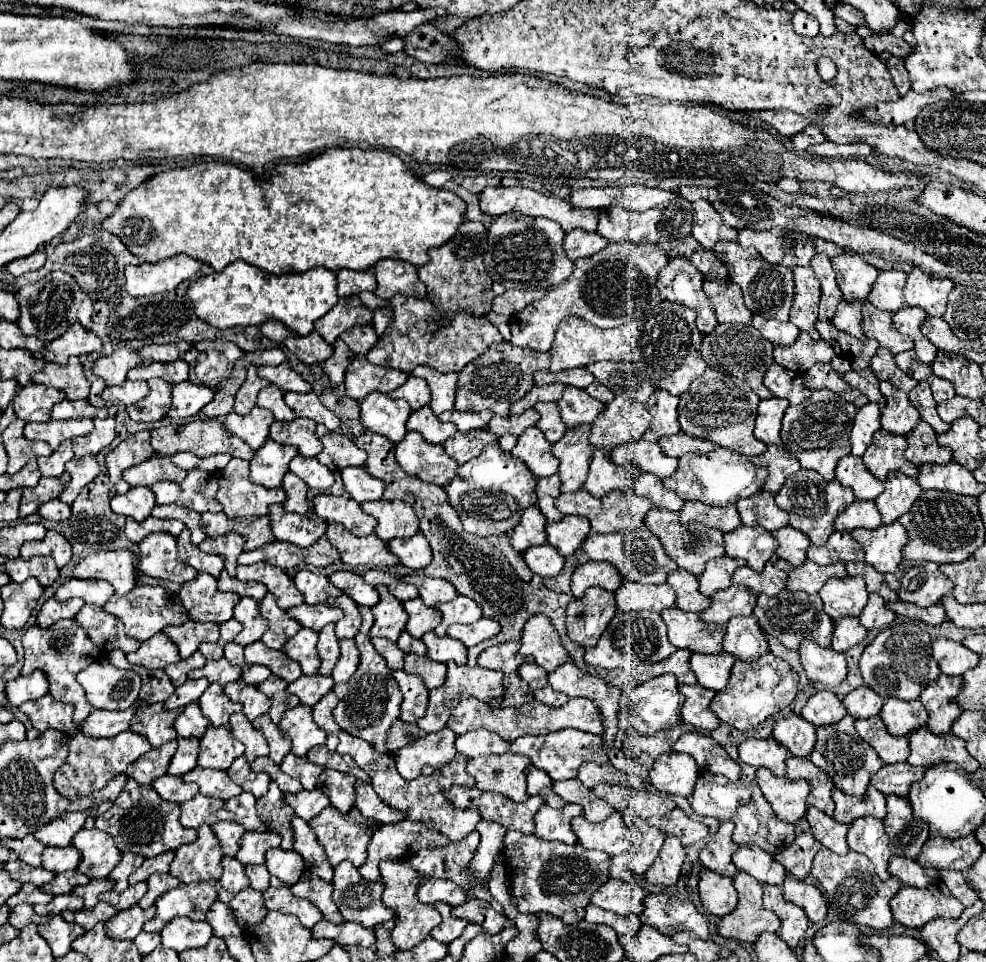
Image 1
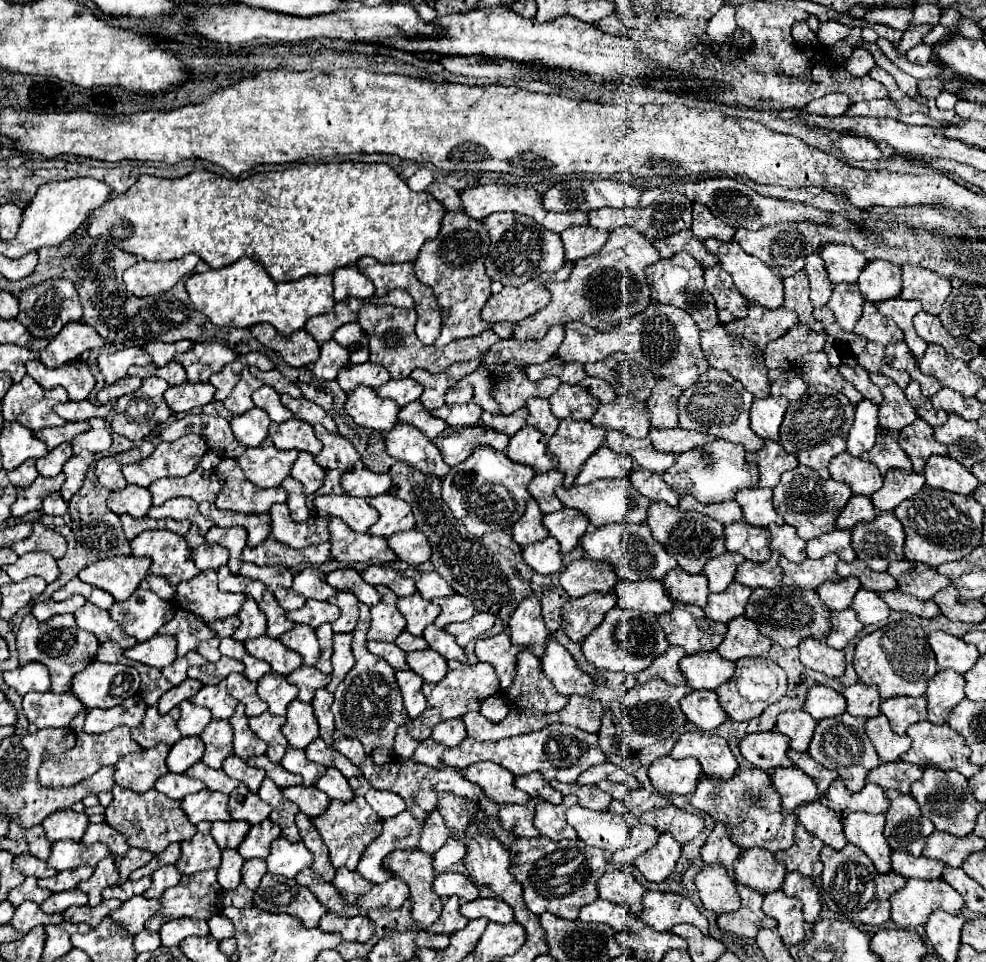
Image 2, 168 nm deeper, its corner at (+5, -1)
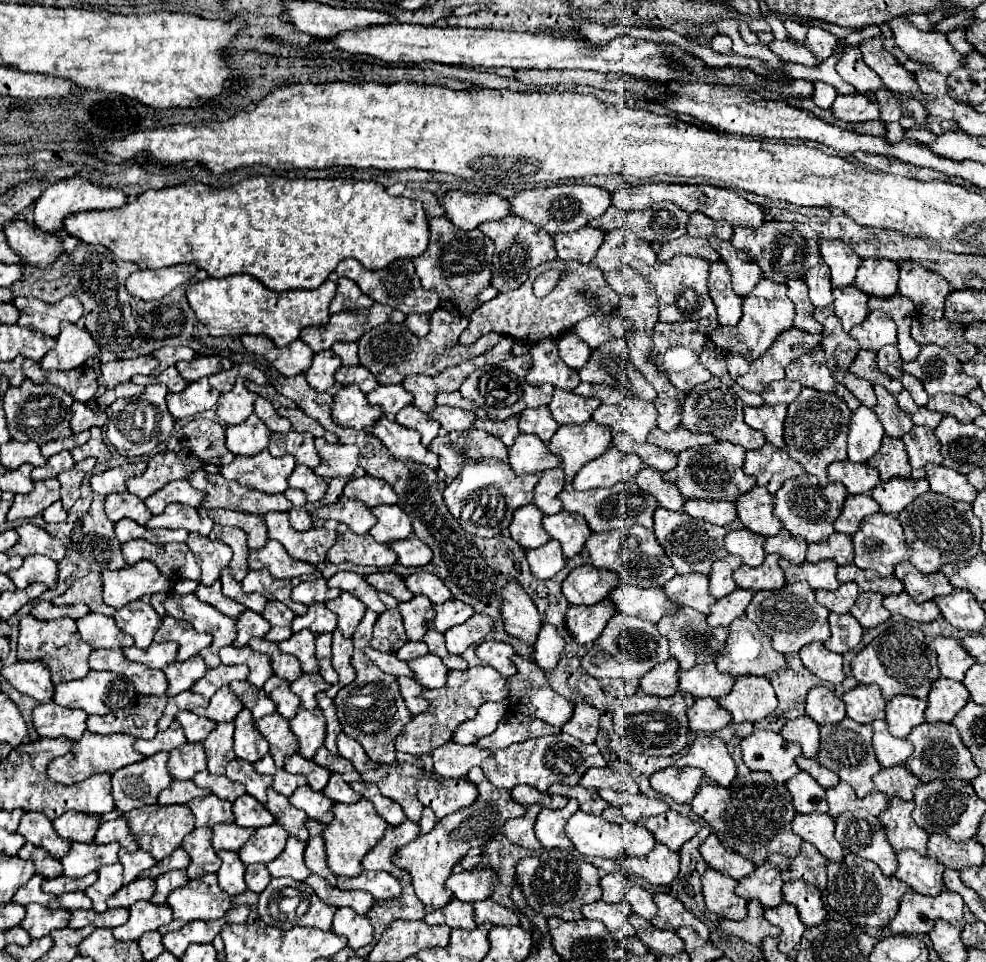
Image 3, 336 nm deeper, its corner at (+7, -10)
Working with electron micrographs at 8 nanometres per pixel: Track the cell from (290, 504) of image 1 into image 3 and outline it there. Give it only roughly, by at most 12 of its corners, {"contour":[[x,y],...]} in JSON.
{"contour":[[302,490],[284,492],[292,502],[290,524],[298,532],[310,530],[314,520]]}

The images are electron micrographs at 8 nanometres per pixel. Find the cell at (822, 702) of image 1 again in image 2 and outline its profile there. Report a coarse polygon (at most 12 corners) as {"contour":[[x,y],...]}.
{"contour":[[826,685],[808,691],[802,709],[816,721],[842,715],[842,693]]}

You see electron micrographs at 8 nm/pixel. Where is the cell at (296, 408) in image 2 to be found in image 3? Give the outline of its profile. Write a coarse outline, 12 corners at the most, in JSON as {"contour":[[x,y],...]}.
{"contour":[[278,408],[280,416],[292,422],[296,432],[310,432],[338,442],[334,432],[324,430],[300,408]]}

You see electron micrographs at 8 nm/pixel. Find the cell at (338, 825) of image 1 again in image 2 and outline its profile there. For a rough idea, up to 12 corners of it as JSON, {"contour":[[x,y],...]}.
{"contour":[[360,797],[330,801],[312,823],[336,869],[356,869],[382,831]]}

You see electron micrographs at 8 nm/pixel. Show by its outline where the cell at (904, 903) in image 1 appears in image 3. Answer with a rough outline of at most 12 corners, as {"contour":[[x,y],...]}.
{"contour":[[902,896],[892,934],[928,934],[938,918],[962,920],[964,900],[938,896]]}

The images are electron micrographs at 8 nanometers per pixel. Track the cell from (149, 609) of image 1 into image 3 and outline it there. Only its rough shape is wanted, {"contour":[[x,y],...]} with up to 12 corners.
{"contour":[[134,600],[116,612],[118,628],[134,638],[136,648],[152,644],[156,610]]}

